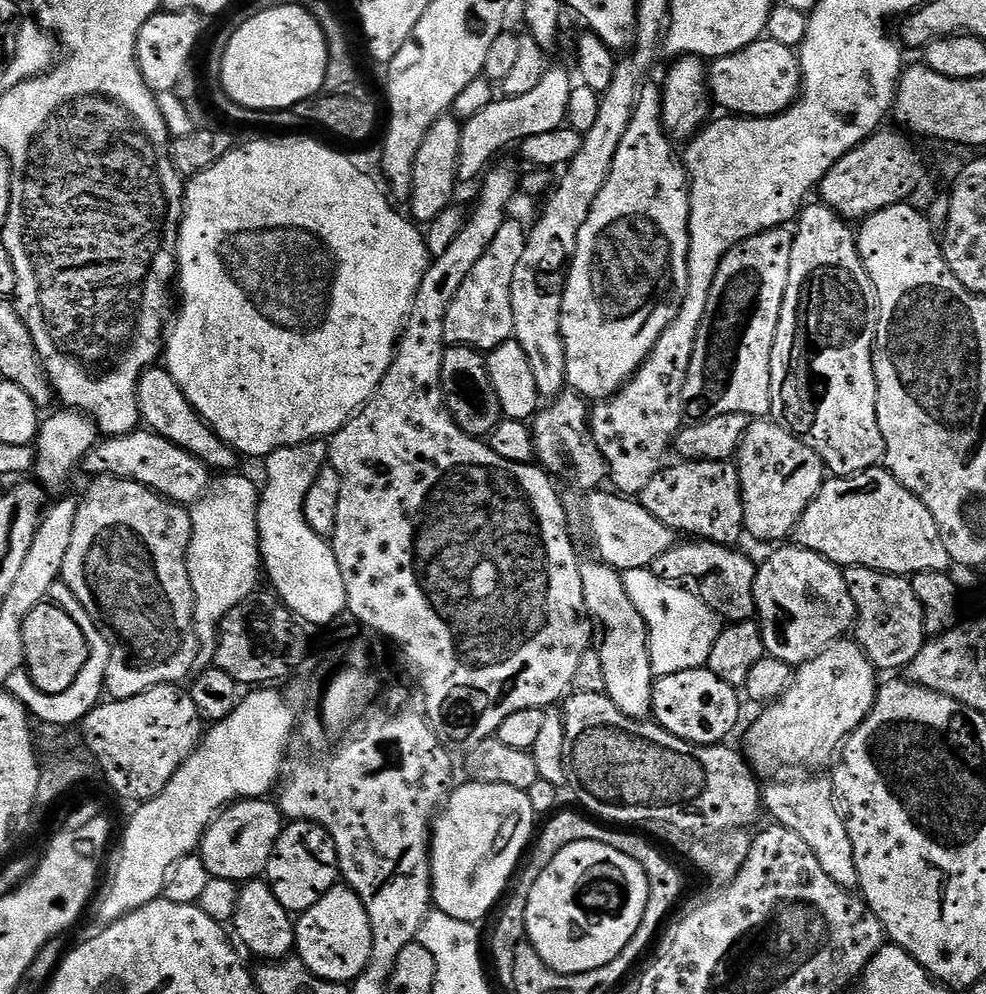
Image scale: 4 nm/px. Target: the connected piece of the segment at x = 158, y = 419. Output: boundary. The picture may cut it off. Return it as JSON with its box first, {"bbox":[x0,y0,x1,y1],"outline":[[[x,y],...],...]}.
{"bbox":[136,366,238,474],"outline":[[[153,366],[140,375],[140,381],[137,382],[136,405],[140,411],[141,421],[151,431],[174,442],[174,446],[182,446],[182,450],[194,454],[194,458],[208,465],[209,469],[216,471],[217,468],[217,473],[220,474],[228,474],[235,469],[232,467],[235,466],[236,460],[238,461],[237,453],[233,452],[229,444],[222,442],[222,438],[218,438],[218,434],[209,424],[201,420],[167,368]]]}

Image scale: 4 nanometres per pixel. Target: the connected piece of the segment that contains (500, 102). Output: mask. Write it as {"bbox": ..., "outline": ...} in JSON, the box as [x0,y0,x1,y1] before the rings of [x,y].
{"bbox":[456,67,574,182],"outline":[[[549,67],[545,69],[541,82],[527,94],[518,98],[501,97],[493,99],[485,110],[476,114],[461,125],[459,138],[458,164],[456,166],[457,179],[470,182],[485,171],[484,166],[510,144],[517,145],[526,138],[537,137],[538,134],[553,132],[563,127],[567,121],[569,98],[574,87],[571,73],[562,68]]]}

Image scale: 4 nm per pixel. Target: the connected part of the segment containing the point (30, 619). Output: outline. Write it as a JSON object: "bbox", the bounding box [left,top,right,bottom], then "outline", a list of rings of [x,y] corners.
{"bbox":[22,601,90,694],"outline":[[[41,601],[28,612],[22,630],[25,659],[29,662],[30,682],[40,692],[60,694],[74,684],[77,674],[90,656],[90,643],[84,628],[76,624],[68,613],[49,601]]]}

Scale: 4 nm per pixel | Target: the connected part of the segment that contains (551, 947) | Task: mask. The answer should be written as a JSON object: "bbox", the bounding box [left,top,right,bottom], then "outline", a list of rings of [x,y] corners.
{"bbox":[526,840,648,974],"outline":[[[579,840],[554,854],[554,862],[538,874],[538,882],[528,895],[526,906],[526,940],[538,950],[542,962],[562,974],[582,974],[590,970],[598,970],[598,966],[606,966],[606,962],[614,962],[618,954],[630,938],[634,938],[634,930],[642,922],[642,914],[646,914],[646,898],[648,897],[648,879],[634,862],[622,850],[614,850],[614,846],[602,846],[602,842]]]}

